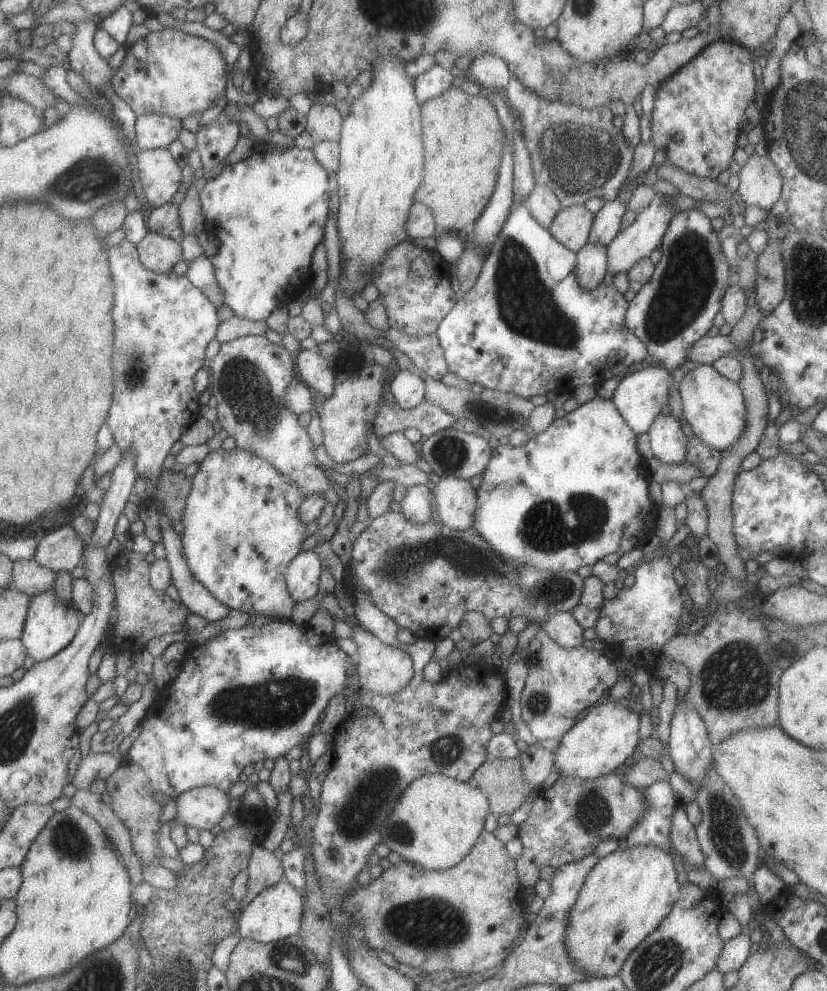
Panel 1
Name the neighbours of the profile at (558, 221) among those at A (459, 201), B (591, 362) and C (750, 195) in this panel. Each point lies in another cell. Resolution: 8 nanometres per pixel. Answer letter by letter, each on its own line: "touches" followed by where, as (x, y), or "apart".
A: apart
B: touches (560, 243)
C: apart

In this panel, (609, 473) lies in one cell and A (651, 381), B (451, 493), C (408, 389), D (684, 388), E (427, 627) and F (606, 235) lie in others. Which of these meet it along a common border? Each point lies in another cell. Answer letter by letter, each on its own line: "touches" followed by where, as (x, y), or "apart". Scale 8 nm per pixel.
A: touches (622, 417)
B: touches (474, 509)
C: apart
D: apart
E: touches (519, 565)
F: apart

